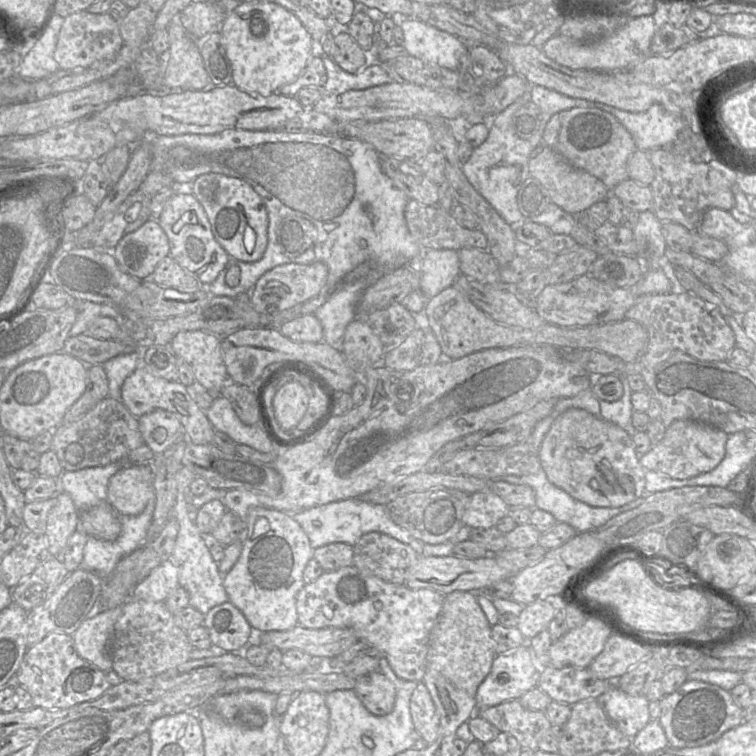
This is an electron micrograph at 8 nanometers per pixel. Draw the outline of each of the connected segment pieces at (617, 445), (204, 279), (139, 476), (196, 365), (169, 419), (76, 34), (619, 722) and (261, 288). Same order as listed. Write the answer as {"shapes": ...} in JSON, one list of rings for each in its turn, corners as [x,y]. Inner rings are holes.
{"shapes":[[[[570,408],[553,422],[538,450],[549,481],[593,507],[621,507],[645,494],[645,472],[631,436],[586,410]]],[[[176,192],[166,202],[157,221],[168,237],[170,256],[183,268],[197,274],[203,285],[211,284],[225,268],[230,256],[215,239],[208,216],[194,194]]],[[[152,463],[131,465],[110,478],[107,502],[119,515],[135,516],[144,511],[153,495]]],[[[203,331],[179,332],[169,346],[176,357],[187,362],[197,382],[207,390],[219,392],[227,383],[227,370],[222,359],[221,338]]],[[[156,409],[138,418],[144,443],[155,455],[163,453],[176,441],[186,438],[184,427],[177,416],[163,409]]],[[[83,10],[65,18],[60,30],[54,58],[62,70],[86,68],[97,61],[112,60],[123,45],[119,22],[108,12],[95,14]]],[[[611,684],[602,696],[608,717],[629,738],[633,738],[651,720],[649,702],[645,695],[630,695],[615,684]]],[[[316,260],[311,264],[286,263],[264,273],[250,291],[251,305],[261,314],[277,314],[317,296],[328,280],[326,264]]]]}

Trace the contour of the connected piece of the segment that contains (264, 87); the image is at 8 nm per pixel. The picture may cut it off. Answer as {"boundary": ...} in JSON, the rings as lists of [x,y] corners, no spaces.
{"boundary":[[[268,1],[243,2],[219,27],[232,68],[233,84],[248,93],[268,96],[294,80],[312,58],[312,37],[301,21],[283,6]]]}

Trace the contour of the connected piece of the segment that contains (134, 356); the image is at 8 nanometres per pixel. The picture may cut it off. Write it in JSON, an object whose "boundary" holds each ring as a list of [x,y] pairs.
{"boundary":[[[142,350],[120,354],[103,363],[109,381],[109,397],[121,400],[121,387],[124,380],[142,365]]]}

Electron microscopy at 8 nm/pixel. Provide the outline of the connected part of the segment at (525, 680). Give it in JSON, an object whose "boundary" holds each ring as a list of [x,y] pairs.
{"boundary":[[[528,643],[508,653],[495,656],[492,668],[477,689],[477,712],[480,709],[496,706],[509,700],[519,700],[527,691],[538,687],[541,668],[537,664]]]}

